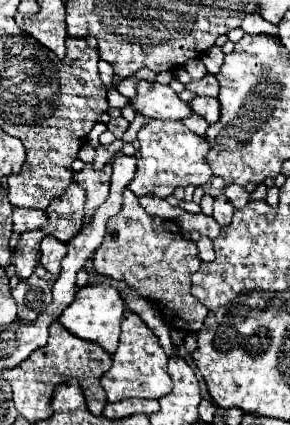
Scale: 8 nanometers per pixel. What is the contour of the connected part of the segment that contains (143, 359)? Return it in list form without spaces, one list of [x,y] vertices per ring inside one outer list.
[[[124,312],[122,318],[122,332],[120,332],[120,346],[112,356],[112,368],[100,378],[100,384],[108,396],[108,402],[118,402],[124,398],[162,398],[172,388],[172,378],[166,372],[168,356],[160,346],[154,332],[134,314]]]

